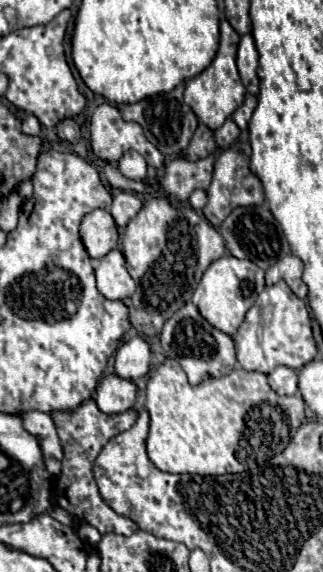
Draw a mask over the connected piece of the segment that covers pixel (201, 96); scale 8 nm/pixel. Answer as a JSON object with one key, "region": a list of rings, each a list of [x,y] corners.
{"region":[[[222,18],[222,22],[220,22],[220,48],[218,48],[216,58],[202,74],[188,80],[186,90],[184,90],[184,102],[194,110],[198,120],[204,122],[212,130],[220,128],[220,124],[224,124],[224,120],[232,116],[232,112],[244,102],[244,96],[246,96],[246,88],[242,84],[242,80],[238,76],[238,68],[236,68],[238,42],[240,42],[240,36],[226,22],[226,18]]]}

